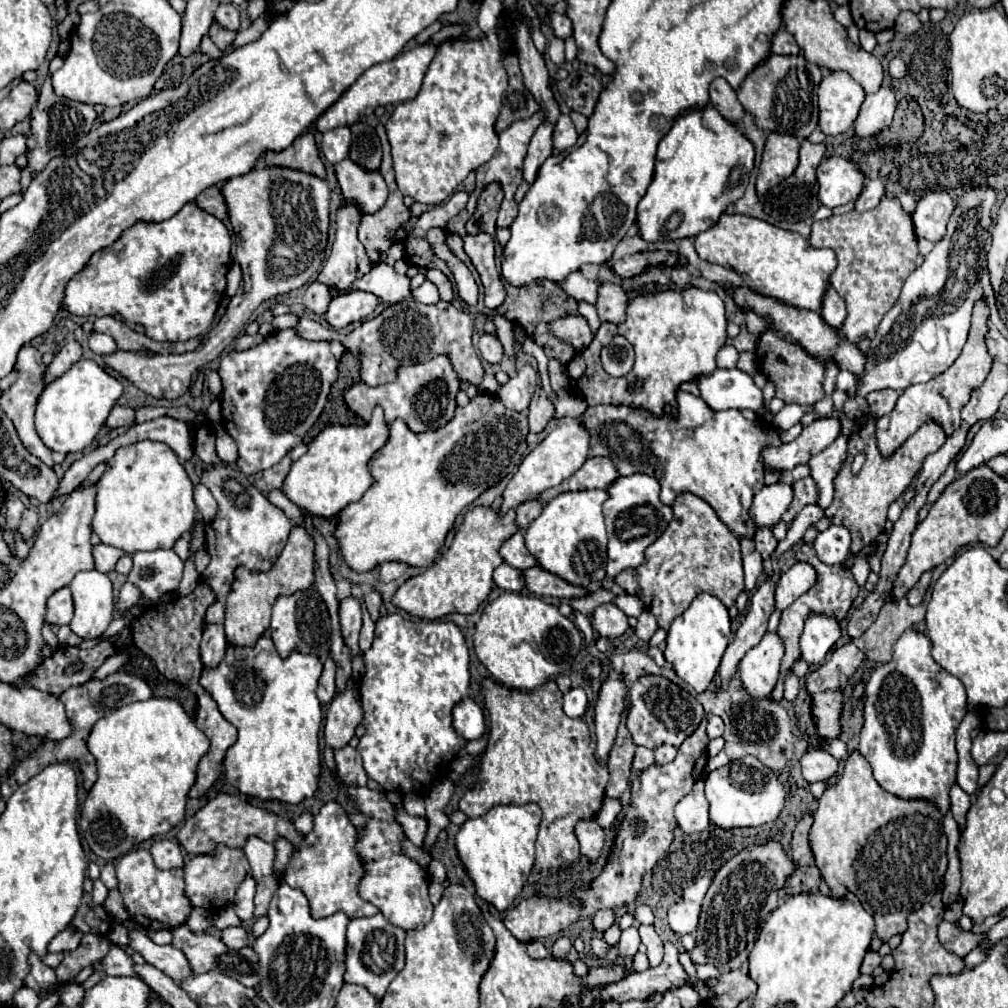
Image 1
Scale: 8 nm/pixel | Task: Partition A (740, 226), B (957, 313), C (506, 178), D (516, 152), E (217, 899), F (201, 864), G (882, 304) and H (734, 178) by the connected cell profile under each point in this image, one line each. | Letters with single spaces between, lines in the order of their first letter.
A
B
C D
E F
G
H

